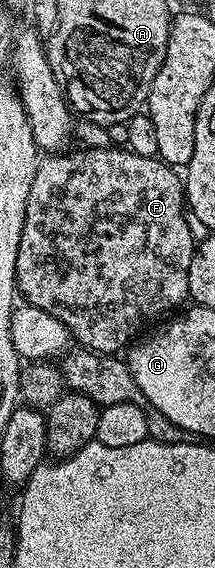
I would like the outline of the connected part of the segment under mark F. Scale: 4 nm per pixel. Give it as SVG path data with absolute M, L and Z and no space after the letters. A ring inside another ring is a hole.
M109 146L106 148L80 148L78 152L59 152L45 155L34 176L34 186L30 186L30 198L26 206L26 218L22 226L22 242L18 246L16 259L16 286L19 295L35 308L46 310L46 314L54 314L58 322L68 327L69 333L81 340L85 349L101 354L116 354L137 335L136 331L147 320L160 316L163 312L171 313L179 309L183 300L189 299L188 275L190 262L196 253L197 241L192 240L192 228L189 213L186 211L186 193L184 180L175 173L171 165L157 157L140 156L128 148Z

